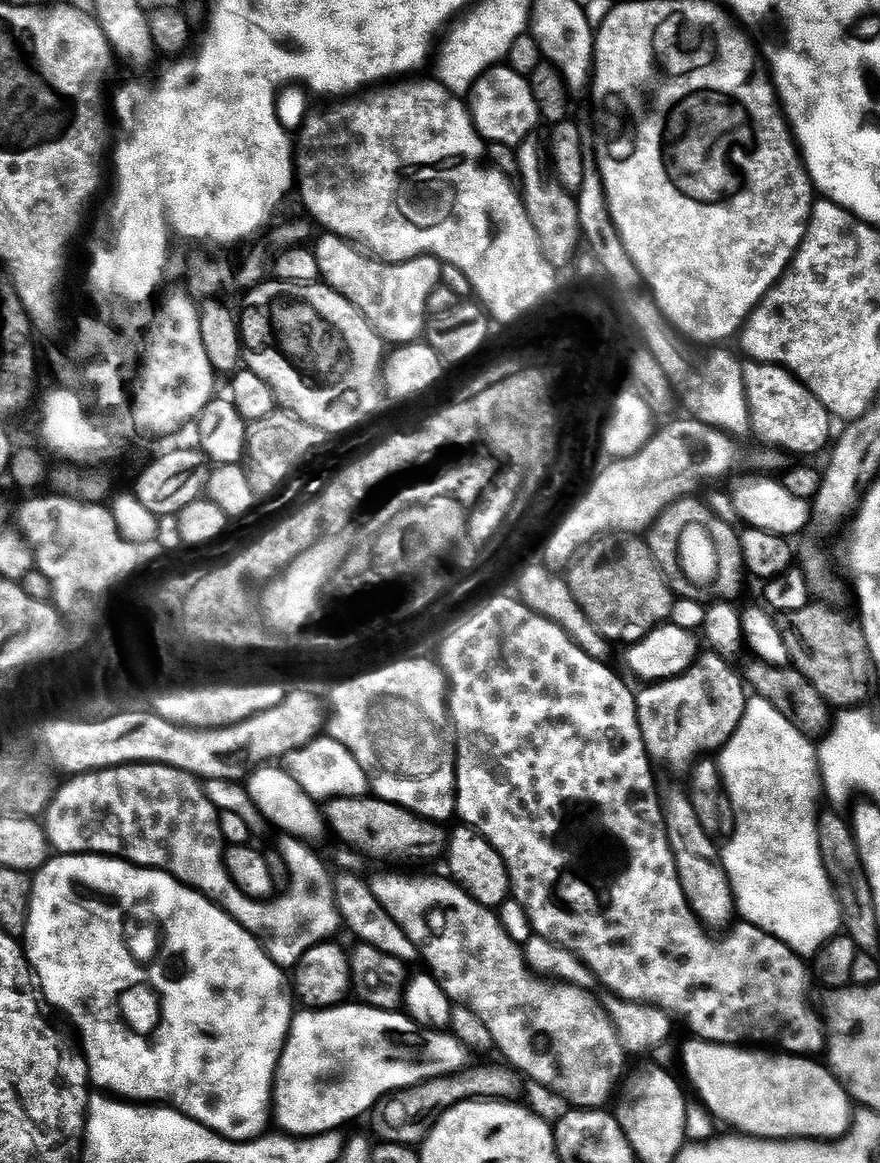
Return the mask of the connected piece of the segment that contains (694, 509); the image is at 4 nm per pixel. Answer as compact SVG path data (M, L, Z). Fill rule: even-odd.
M691 496L676 500L661 512L652 527L647 531L648 549L654 556L655 561L658 562L659 569L662 570L664 577L668 581L674 582L680 576L678 552L684 529L692 523L704 525L716 549L718 573L715 577L714 588L721 595L719 597L723 601L735 601L742 590L744 580L746 581L746 569L742 558L739 531L726 521L712 516L711 510L697 498L696 496Z

